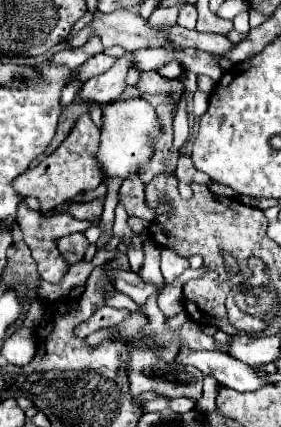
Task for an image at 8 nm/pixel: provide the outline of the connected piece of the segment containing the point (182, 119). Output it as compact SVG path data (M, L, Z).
M182 96L173 121L174 140L171 148L172 152L178 152L189 136L189 121L186 107L186 101L184 96Z

